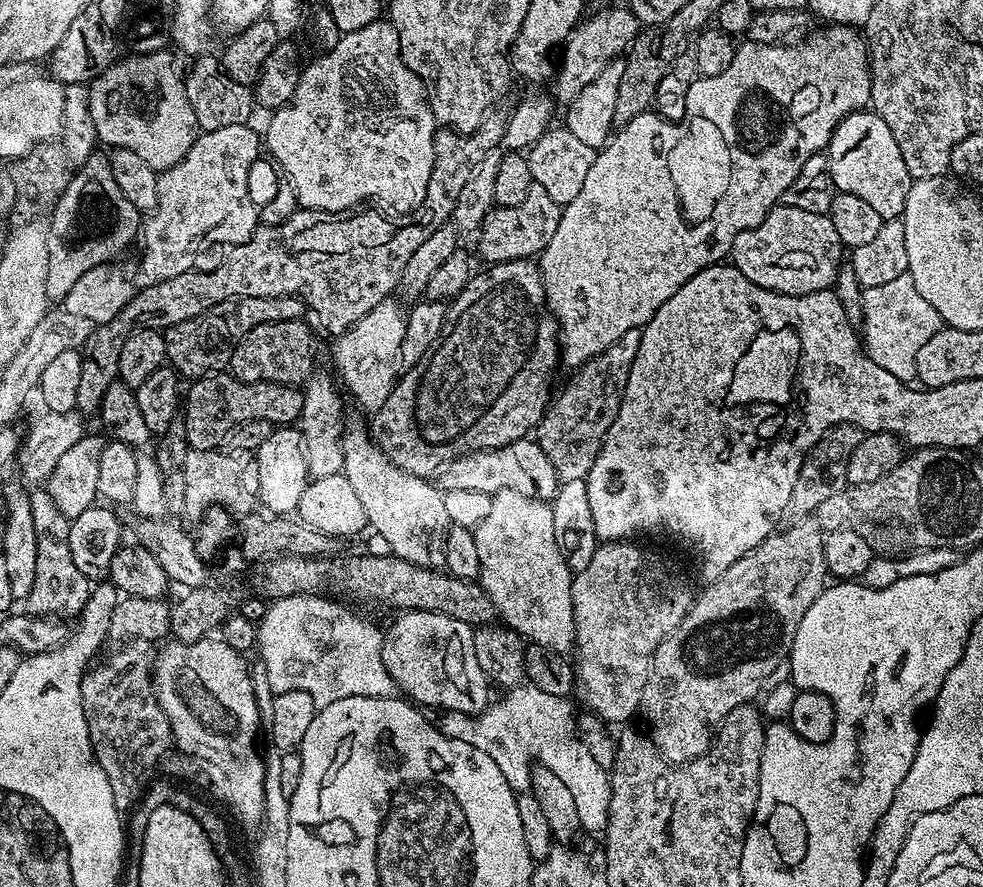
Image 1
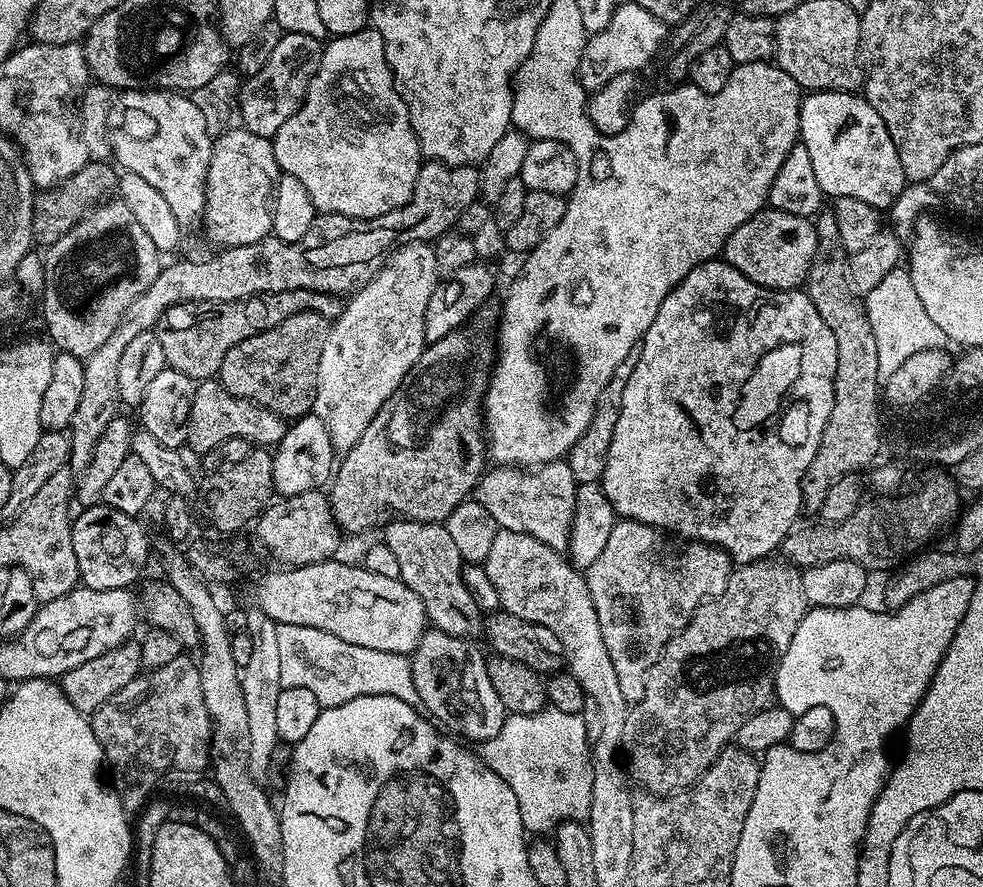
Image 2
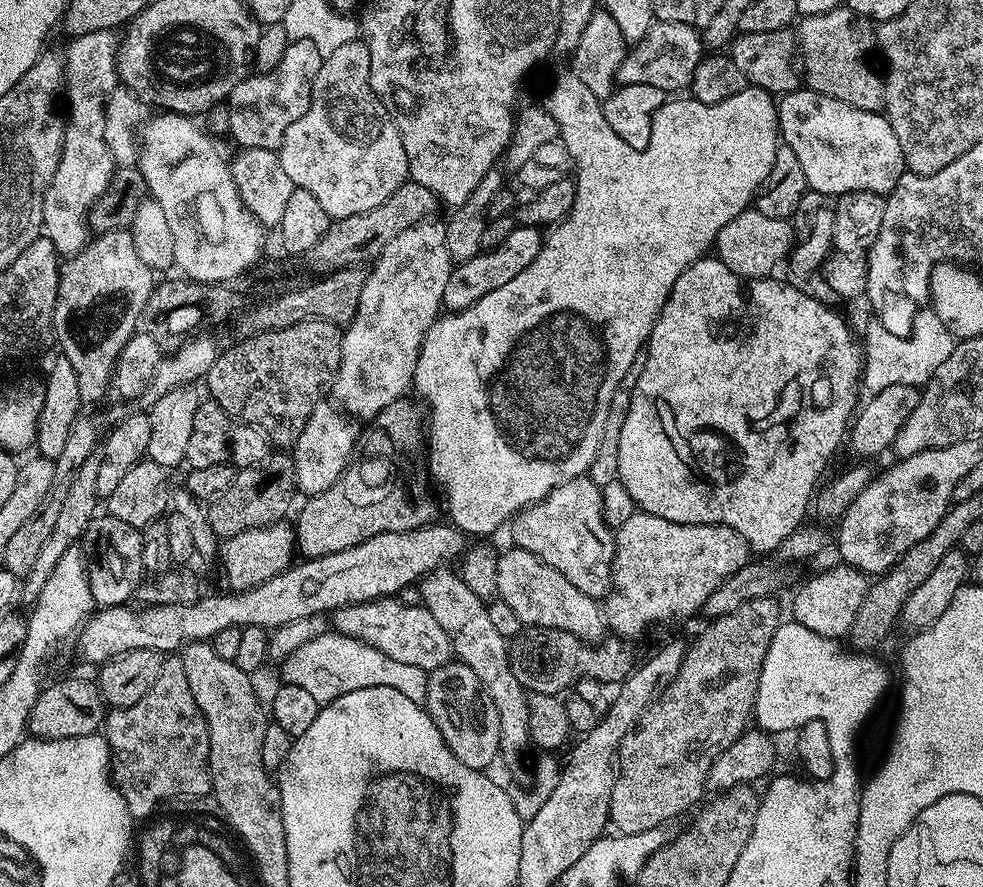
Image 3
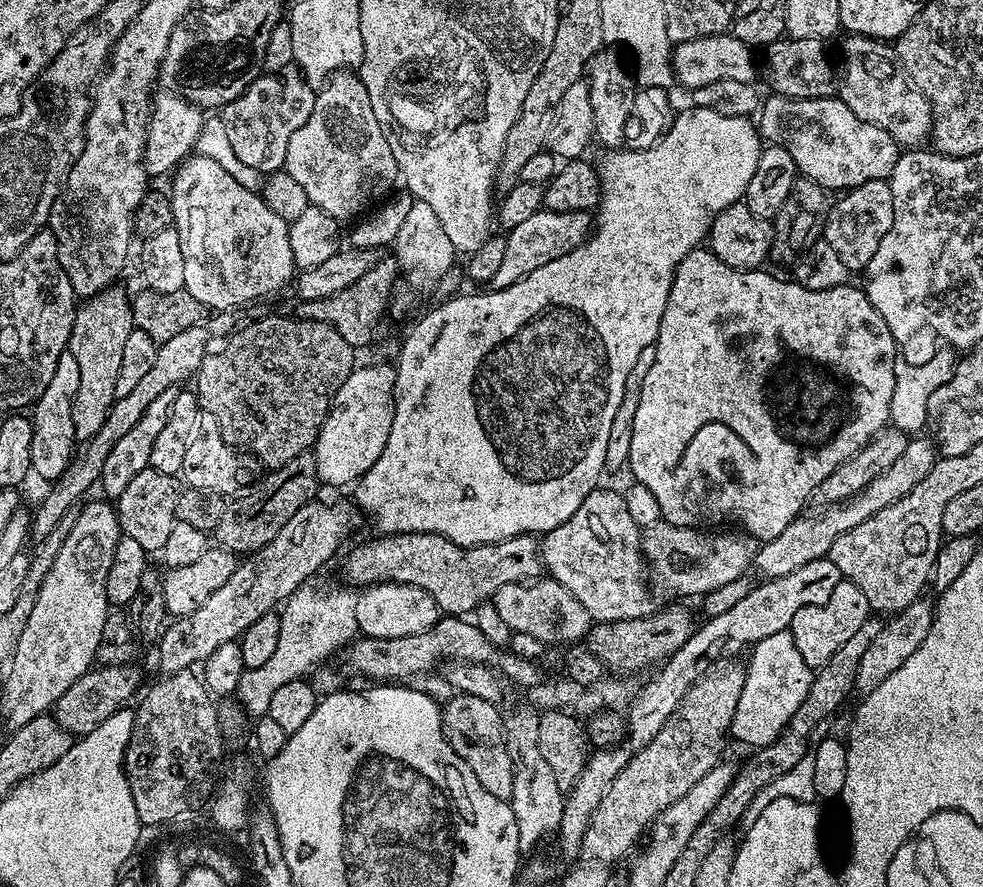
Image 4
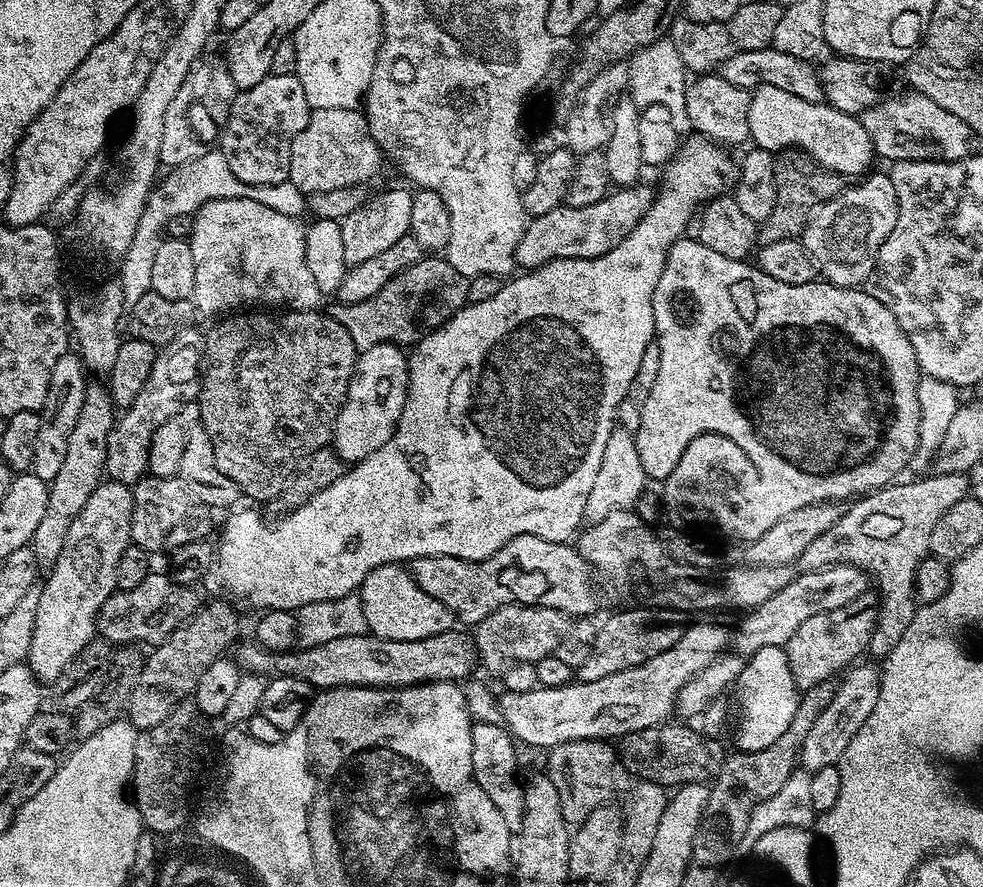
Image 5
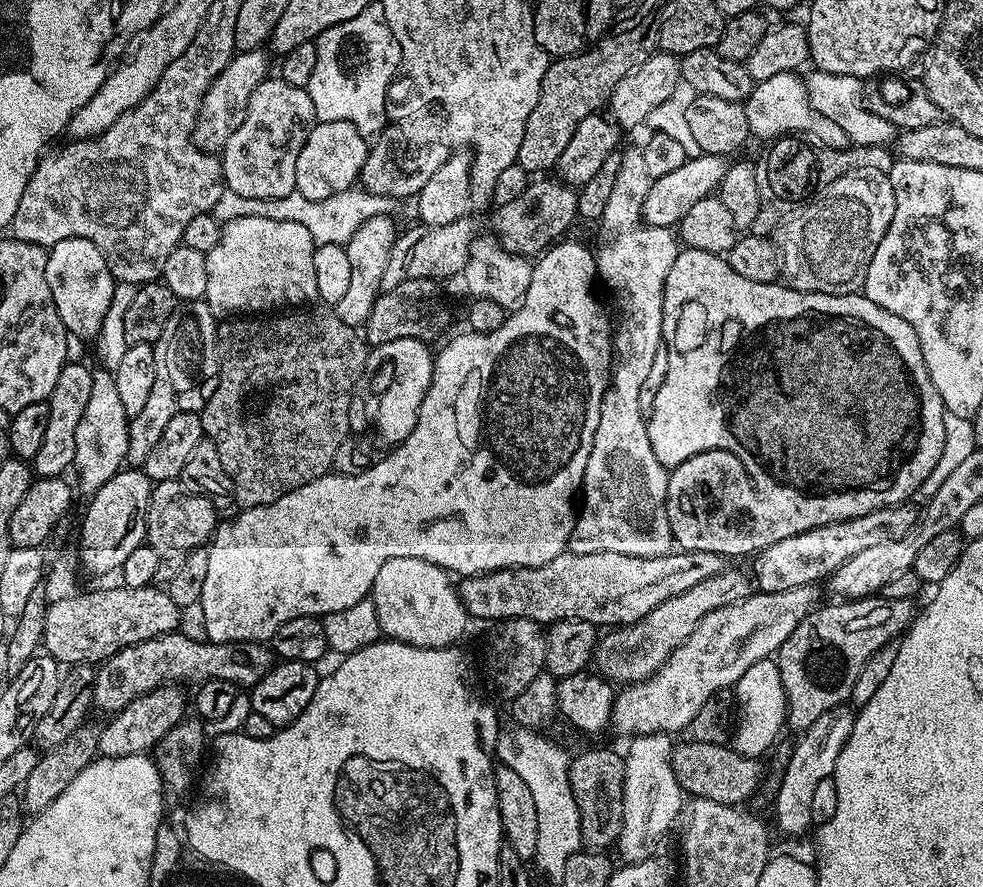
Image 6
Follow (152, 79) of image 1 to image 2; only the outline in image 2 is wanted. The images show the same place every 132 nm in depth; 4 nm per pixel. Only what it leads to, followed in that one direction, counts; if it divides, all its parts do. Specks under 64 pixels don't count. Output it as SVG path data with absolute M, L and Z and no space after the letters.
M159 88L121 91L115 97L110 110L108 129L112 135L112 156L115 163L123 171L138 174L143 180L150 182L150 186L154 186L154 190L158 190L158 194L166 198L179 224L188 226L203 217L204 187L208 181L214 137L208 132L206 121L191 95L182 92L161 92Z

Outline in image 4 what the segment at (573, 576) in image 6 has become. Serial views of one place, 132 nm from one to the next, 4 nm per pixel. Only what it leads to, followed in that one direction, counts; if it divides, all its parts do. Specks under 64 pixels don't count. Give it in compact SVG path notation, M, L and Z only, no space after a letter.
M425 532L380 534L360 544L344 560L349 585L405 584L426 590L438 602L441 613L467 617L476 607L491 601L502 586L531 582L541 575L542 561L535 535L515 536L497 544L463 548L450 538Z

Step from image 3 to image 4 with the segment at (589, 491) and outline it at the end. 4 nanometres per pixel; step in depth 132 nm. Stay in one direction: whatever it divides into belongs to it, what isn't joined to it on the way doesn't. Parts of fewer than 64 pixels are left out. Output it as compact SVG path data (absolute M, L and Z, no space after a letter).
M596 487L584 499L582 506L578 506L578 510L570 514L566 522L562 522L554 530L543 533L538 547L547 575L557 580L562 586L566 586L566 590L570 590L570 594L574 594L574 598L582 602L586 614L590 614L593 621L609 624L649 616L657 611L658 604L652 601L652 592L648 589L644 551L640 548L642 529L635 524L634 519L630 518L623 495L619 491L611 492L610 489L604 487Z

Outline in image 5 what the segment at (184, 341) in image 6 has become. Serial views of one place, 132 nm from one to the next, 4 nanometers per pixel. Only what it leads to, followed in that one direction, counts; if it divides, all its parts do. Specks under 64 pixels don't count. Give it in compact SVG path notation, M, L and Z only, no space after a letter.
M176 338L172 343L163 345L157 351L154 370L150 370L150 378L146 378L146 386L142 386L138 398L134 398L134 402L130 402L130 406L123 409L115 417L106 442L106 466L104 471L107 479L131 486L137 484L143 476L149 475L150 442L154 442L154 434L158 431L158 426L162 426L162 422L166 422L166 418L171 418L173 414L178 414L178 410L182 410L182 406L186 406L186 402L196 400L200 394L201 383L202 352L197 345L195 348L190 341Z

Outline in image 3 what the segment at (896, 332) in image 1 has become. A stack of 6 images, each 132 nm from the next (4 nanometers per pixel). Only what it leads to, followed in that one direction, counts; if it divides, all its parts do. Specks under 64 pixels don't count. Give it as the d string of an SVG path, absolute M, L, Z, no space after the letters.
M921 310L912 319L912 330L906 336L890 334L874 318L869 319L868 333L862 336L862 384L875 394L886 390L888 386L915 384L923 386L928 379L950 358L954 347L954 337L948 326L931 310Z

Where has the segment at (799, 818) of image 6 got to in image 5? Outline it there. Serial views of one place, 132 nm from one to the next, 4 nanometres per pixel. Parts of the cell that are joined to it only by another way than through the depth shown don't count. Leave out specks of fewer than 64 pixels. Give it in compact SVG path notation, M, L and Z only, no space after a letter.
M857 662L851 665L839 677L836 693L830 706L826 706L826 710L822 710L822 714L818 714L814 726L810 726L806 738L803 739L799 758L799 763L805 771L813 773L831 764L839 765L846 746L850 746L850 738L854 738L854 734L858 734L858 730L862 730L862 722L866 722L866 718L870 718L870 710L874 710L874 705L878 702L881 669L863 664Z

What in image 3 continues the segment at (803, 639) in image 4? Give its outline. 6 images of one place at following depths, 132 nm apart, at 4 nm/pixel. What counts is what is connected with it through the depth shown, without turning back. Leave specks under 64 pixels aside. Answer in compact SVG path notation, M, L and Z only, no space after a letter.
M843 562L837 565L837 568L828 568L825 572L810 577L808 581L805 579L795 589L796 597L792 600L791 619L806 626L806 630L812 630L814 634L820 634L831 640L840 640L851 633L854 618L858 614L858 606L862 606L862 598L866 598L870 583L869 577L857 568L851 568Z

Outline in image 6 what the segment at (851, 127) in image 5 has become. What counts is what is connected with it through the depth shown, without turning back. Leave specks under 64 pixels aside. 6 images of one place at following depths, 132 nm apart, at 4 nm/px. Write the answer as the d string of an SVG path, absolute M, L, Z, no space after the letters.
M796 72L774 74L774 78L759 81L747 100L743 101L743 106L746 110L749 133L753 137L761 136L764 142L771 142L789 134L807 134L813 141L819 142L826 148L849 147L846 130L840 129L838 122L830 122L830 118L822 118L822 114L818 114L808 104L803 79Z

